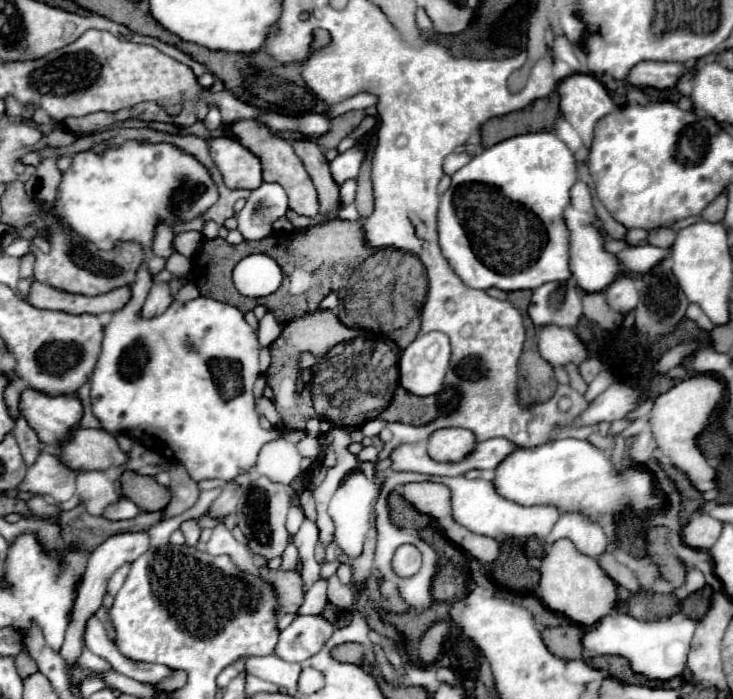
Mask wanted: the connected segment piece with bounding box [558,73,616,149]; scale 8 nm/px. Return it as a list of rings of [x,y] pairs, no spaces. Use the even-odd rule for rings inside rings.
[[[584,73],[566,77],[560,83],[558,93],[564,119],[578,131],[584,147],[590,149],[594,139],[594,127],[598,119],[616,109],[614,101],[598,79]]]

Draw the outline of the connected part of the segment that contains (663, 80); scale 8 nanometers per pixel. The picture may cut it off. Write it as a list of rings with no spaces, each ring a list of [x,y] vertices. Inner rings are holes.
[[[648,61],[642,65],[636,65],[630,71],[628,81],[638,87],[654,87],[654,89],[670,89],[674,87],[682,77],[684,67],[680,63],[656,63]]]

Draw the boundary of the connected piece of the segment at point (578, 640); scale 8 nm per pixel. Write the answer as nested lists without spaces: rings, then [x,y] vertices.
[[[566,623],[566,625],[558,625],[552,629],[544,629],[542,637],[548,645],[548,649],[560,657],[560,659],[582,659],[582,637],[584,631],[578,629],[578,625],[574,623]]]

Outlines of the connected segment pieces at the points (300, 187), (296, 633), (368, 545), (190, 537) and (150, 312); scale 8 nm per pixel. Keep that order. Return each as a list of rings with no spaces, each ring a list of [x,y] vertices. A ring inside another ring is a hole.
[[[238,121],[230,129],[232,129],[232,135],[244,147],[248,147],[252,153],[256,153],[260,157],[264,181],[280,183],[286,189],[292,211],[296,211],[298,215],[316,215],[318,213],[318,195],[316,195],[316,189],[314,189],[312,179],[306,173],[300,157],[294,153],[292,141],[286,141],[282,137],[276,137],[274,133],[270,133],[264,125],[258,125],[256,121]]]
[[[298,615],[292,621],[292,625],[280,633],[276,655],[280,655],[286,661],[304,661],[316,655],[326,645],[326,641],[332,637],[332,633],[334,633],[334,625],[322,615]]]
[[[372,505],[372,517],[370,517],[370,531],[366,535],[366,541],[364,541],[364,551],[358,559],[354,561],[346,561],[352,565],[352,571],[354,571],[354,583],[362,583],[368,573],[374,571],[374,547],[376,547],[376,511],[374,511],[374,505]]]
[[[184,521],[180,529],[182,529],[188,545],[198,545],[198,541],[200,541],[200,531],[202,531],[202,529],[200,529],[200,525],[198,525],[196,521]]]
[[[154,283],[140,313],[144,319],[150,319],[156,315],[162,315],[170,307],[170,303],[172,303],[172,293],[168,291],[168,285],[166,283]]]

